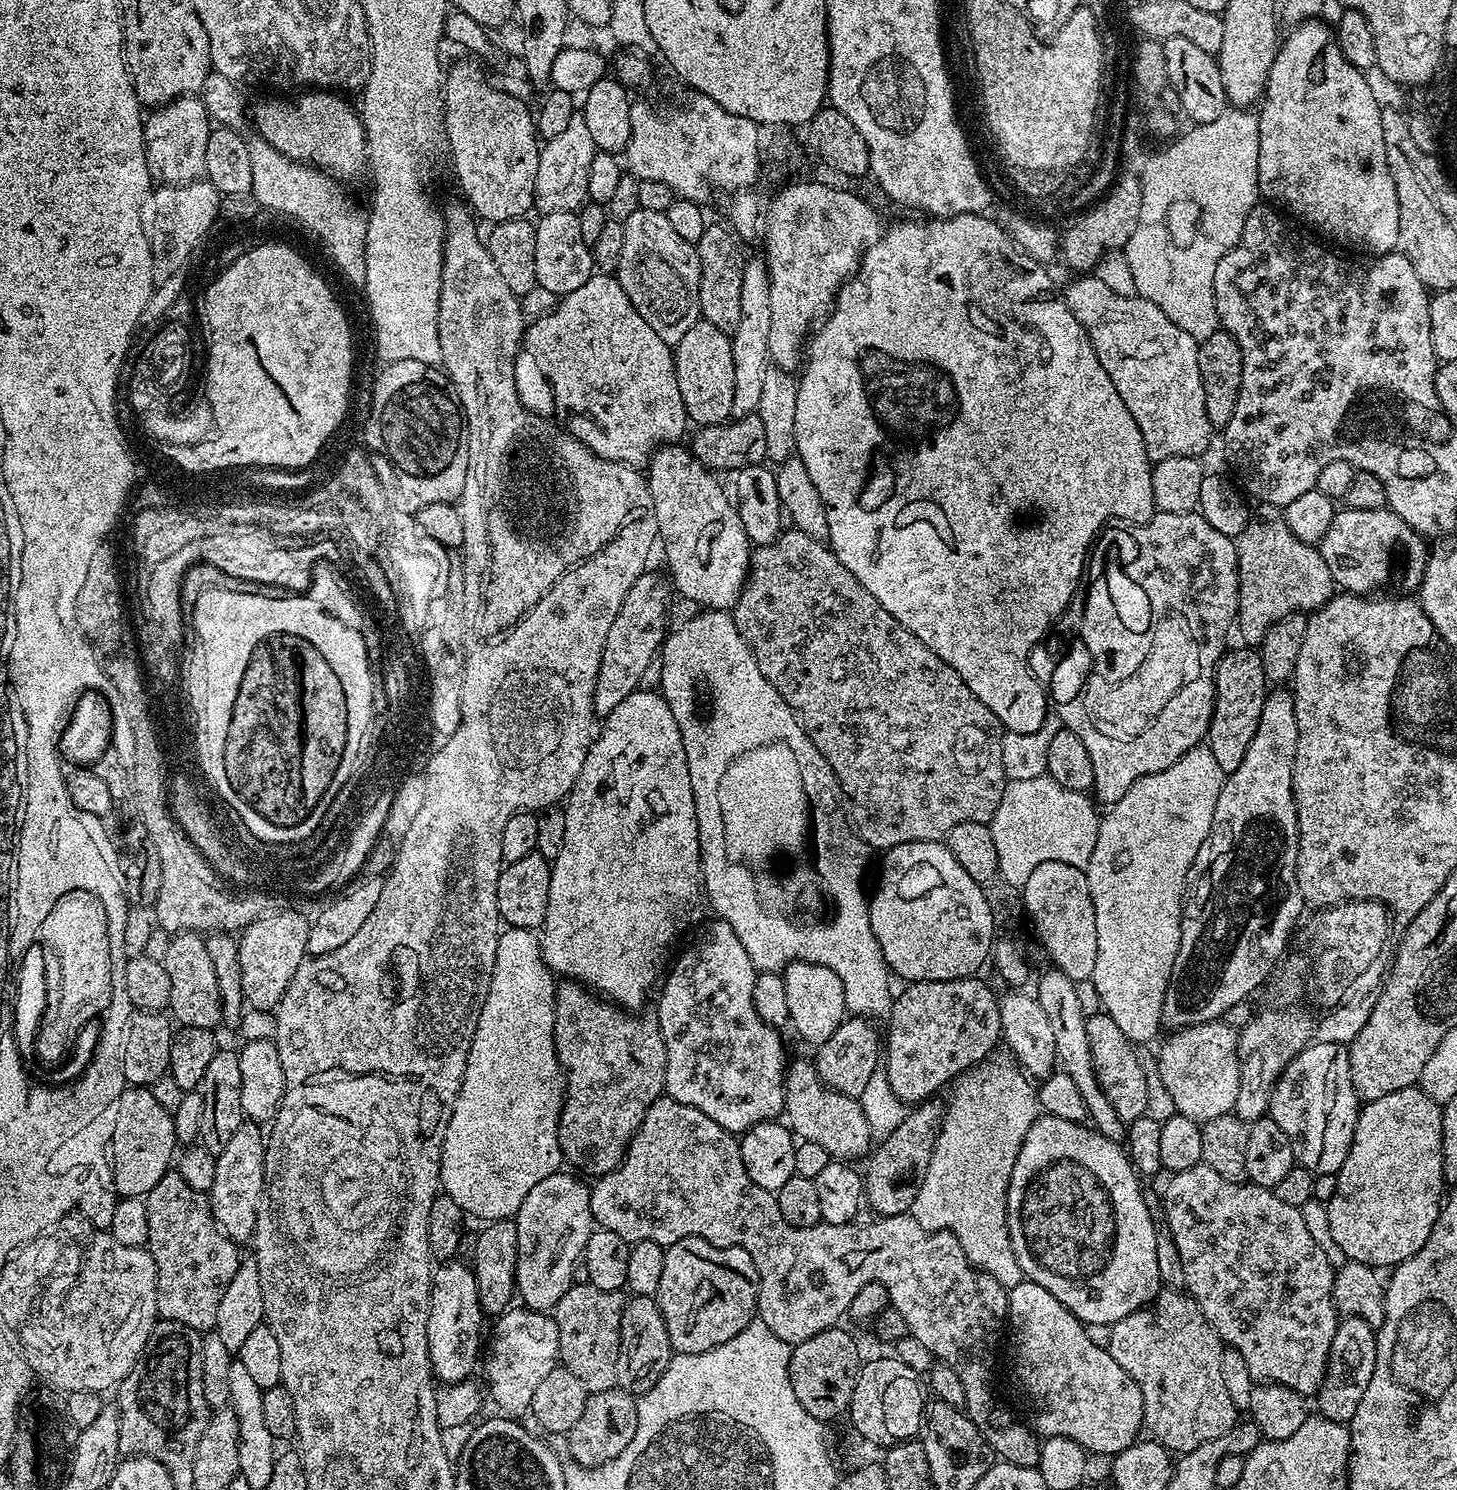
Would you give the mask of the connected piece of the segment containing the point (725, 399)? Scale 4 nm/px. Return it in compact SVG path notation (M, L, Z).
M701 318L697 324L690 326L690 330L686 330L682 342L674 345L672 357L678 390L682 390L682 402L693 425L723 424L732 415L735 386L731 342L729 333L718 330L718 326Z

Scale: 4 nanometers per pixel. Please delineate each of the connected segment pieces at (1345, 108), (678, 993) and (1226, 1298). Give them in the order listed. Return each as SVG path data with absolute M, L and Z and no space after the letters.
M1309 18L1303 24L1295 25L1291 31L1277 47L1268 84L1258 108L1258 178L1261 197L1265 201L1273 200L1268 201L1273 205L1281 204L1276 206L1285 213L1293 212L1298 219L1313 224L1322 235L1340 244L1349 244L1352 248L1369 252L1369 257L1397 251L1398 194L1395 193L1394 179L1387 166L1386 145L1382 138L1382 109L1376 101L1375 90L1368 85L1369 77L1346 62L1335 31L1325 21Z
M713 918L708 924L708 929L677 958L671 961L666 975L662 980L662 987L659 989L660 1001L656 1004L654 1019L660 1026L660 1033L666 1046L666 1082L664 1091L678 1102L686 1106L694 1106L694 1110L702 1110L706 1118L714 1118L718 1126L722 1126L727 1132L733 1134L743 1134L767 1120L776 1120L784 1112L784 1073L786 1071L786 1059L784 1060L784 1044L780 1041L780 1036L773 1025L767 1024L758 1014L754 1006L754 982L758 975L755 966L750 962L750 956L746 949L738 940L738 936L731 929L731 926L721 918Z
M1203 1162L1196 1164L1193 1168L1175 1173L1171 1179L1172 1181L1165 1186L1164 1192L1162 1191L1162 1211L1168 1219L1174 1246L1178 1246L1178 1258L1182 1258L1182 1270L1186 1270L1188 1295L1194 1297L1198 1302L1202 1314L1220 1335L1221 1341L1227 1347L1242 1354L1253 1378L1270 1384L1285 1384L1290 1390L1299 1392L1305 1398L1315 1397L1328 1371L1328 1355L1336 1333L1338 1309L1336 1301L1332 1299L1332 1277L1334 1275L1332 1263L1328 1261L1326 1254L1322 1254L1318 1242L1314 1242L1300 1209L1282 1202L1275 1196L1273 1189L1263 1188L1251 1182L1238 1184L1230 1182L1226 1178L1222 1178L1222 1174L1218 1174L1218 1170L1214 1170L1209 1164Z

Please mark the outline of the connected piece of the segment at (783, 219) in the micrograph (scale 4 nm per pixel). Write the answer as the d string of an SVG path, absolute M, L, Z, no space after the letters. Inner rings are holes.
M813 182L792 184L773 198L772 205L768 208L768 221L764 224L762 253L770 284L773 322L770 325L769 354L773 365L791 374L801 367L806 337L813 331L814 325L823 321L831 312L836 303L836 293L840 291L844 281L859 269L860 257L864 255L864 251L881 239L880 216L881 213L870 207L864 197L855 191L830 189L829 186Z

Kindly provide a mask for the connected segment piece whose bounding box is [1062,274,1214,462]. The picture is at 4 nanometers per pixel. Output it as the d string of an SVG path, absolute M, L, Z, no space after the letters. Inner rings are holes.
M1080 274L1075 278L1068 289L1063 289L1064 300L1086 330L1098 362L1102 362L1102 370L1110 374L1110 382L1114 382L1114 390L1118 390L1118 398L1122 398L1126 410L1134 414L1134 422L1138 422L1138 430L1142 430L1148 459L1155 462L1179 456L1203 457L1203 452L1212 444L1214 429L1210 418L1206 418L1206 394L1202 390L1202 374L1198 374L1198 341L1186 334L1182 326L1174 326L1154 302L1135 294L1123 296L1096 274Z

